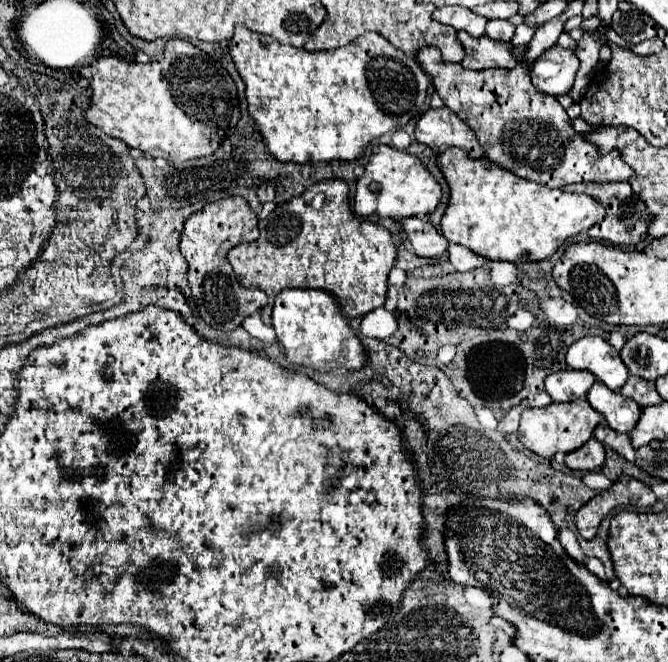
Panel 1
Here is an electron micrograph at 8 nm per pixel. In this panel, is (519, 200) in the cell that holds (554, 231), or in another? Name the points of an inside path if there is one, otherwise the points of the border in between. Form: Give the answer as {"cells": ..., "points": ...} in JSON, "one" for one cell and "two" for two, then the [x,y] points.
{"cells":"one","points":[[536,215]]}

